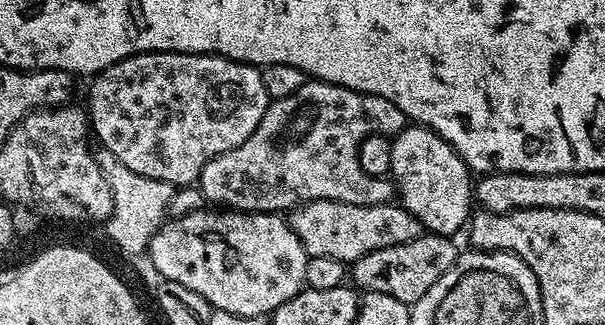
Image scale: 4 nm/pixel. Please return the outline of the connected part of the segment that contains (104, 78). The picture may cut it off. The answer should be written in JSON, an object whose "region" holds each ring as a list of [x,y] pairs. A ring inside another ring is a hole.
{"region":[[[137,53],[135,57],[128,57],[125,61],[114,63],[109,69],[95,74],[91,81],[86,112],[95,140],[97,142],[100,140],[99,144],[110,150],[123,165],[130,167],[130,171],[138,171],[138,175],[146,175],[150,179],[162,179],[177,187],[195,186],[199,182],[201,171],[206,167],[206,163],[210,163],[210,159],[226,151],[234,151],[234,147],[246,143],[246,139],[254,135],[258,123],[262,123],[262,115],[268,110],[270,104],[268,92],[262,83],[262,75],[257,66],[243,61],[231,61],[229,57],[217,57],[211,53]]]}

